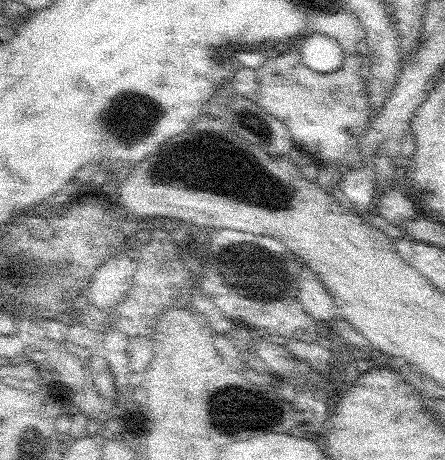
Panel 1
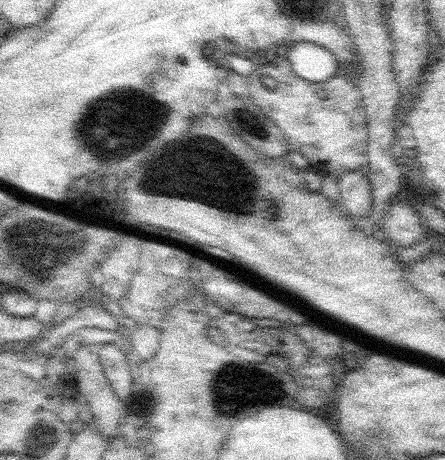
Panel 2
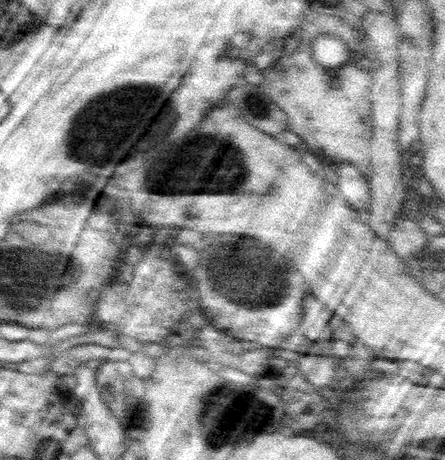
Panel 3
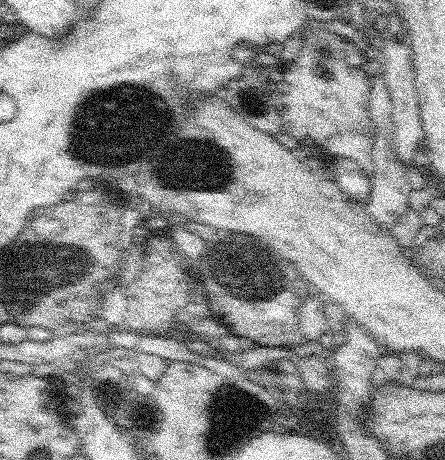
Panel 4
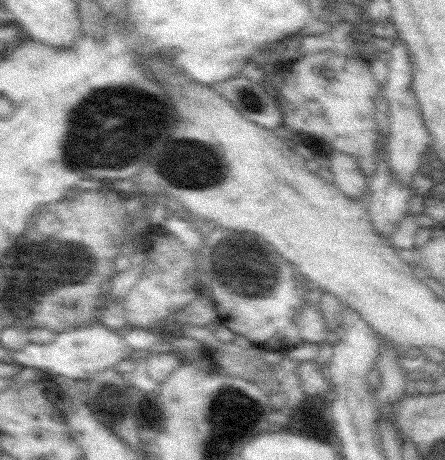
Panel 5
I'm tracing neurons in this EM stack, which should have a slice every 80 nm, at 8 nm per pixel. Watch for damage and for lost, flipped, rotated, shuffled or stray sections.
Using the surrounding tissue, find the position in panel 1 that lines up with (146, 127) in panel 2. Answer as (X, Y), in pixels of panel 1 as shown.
(150, 123)

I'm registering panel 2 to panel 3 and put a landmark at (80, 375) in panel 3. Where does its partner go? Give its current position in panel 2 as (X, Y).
(84, 360)

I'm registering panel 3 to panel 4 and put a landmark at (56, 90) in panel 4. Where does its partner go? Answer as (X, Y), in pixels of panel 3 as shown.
(57, 91)

